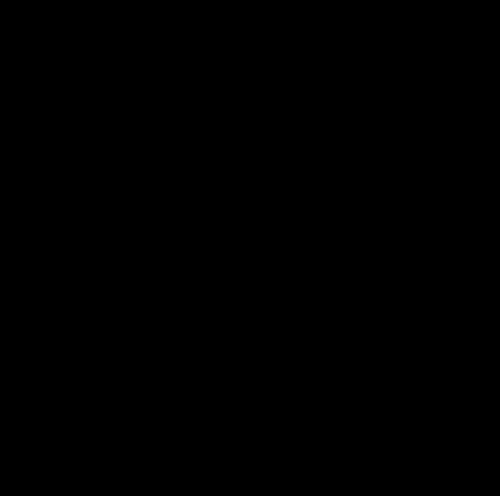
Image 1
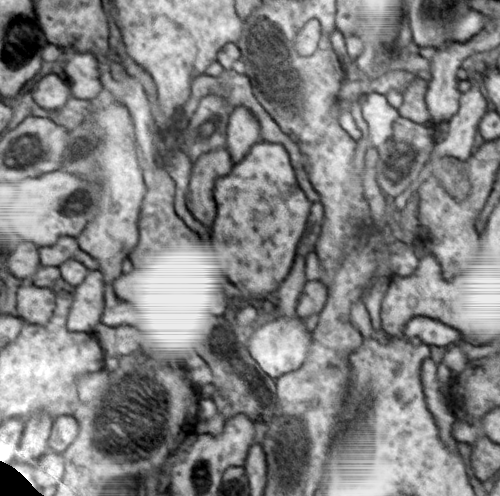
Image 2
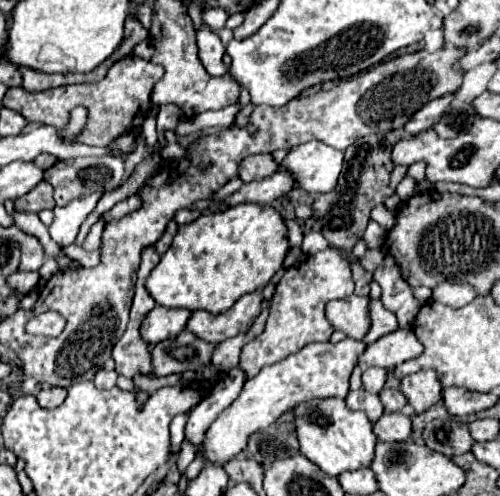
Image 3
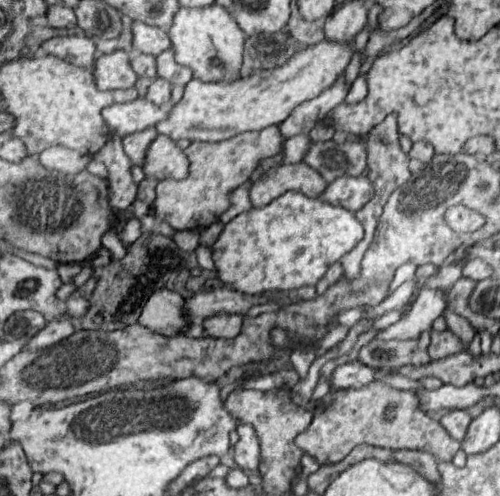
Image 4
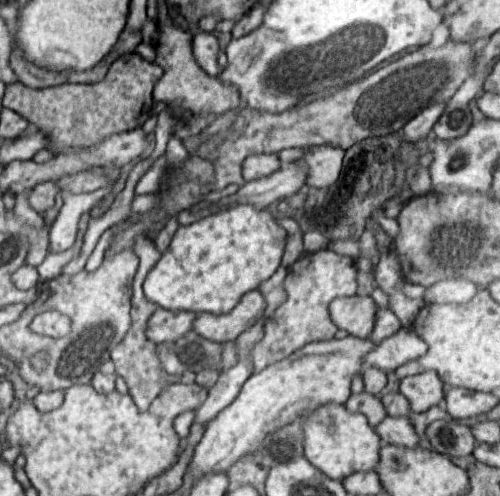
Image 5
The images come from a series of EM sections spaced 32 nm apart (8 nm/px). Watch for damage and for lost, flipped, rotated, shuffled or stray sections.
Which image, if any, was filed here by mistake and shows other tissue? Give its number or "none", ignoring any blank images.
none

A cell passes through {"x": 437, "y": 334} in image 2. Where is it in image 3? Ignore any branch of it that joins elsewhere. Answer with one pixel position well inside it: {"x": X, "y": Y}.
{"x": 211, "y": 52}

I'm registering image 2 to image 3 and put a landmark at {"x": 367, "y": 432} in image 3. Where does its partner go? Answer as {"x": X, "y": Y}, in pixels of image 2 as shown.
{"x": 32, "y": 236}

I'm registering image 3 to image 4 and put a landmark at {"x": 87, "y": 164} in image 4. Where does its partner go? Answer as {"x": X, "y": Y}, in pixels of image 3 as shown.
{"x": 428, "y": 293}

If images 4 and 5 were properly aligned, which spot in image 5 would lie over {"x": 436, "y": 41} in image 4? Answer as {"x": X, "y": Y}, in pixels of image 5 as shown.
{"x": 115, "y": 491}

